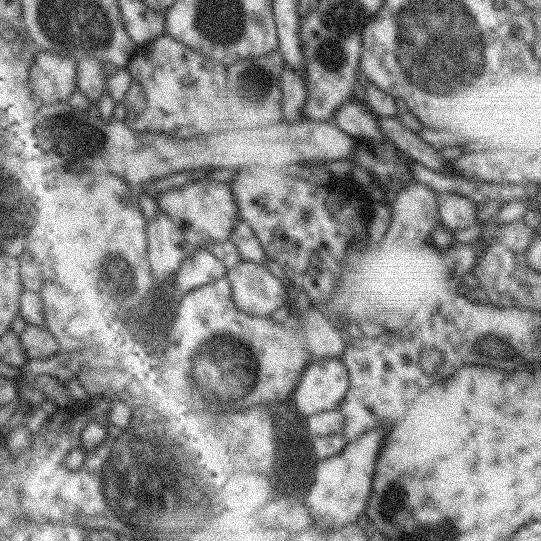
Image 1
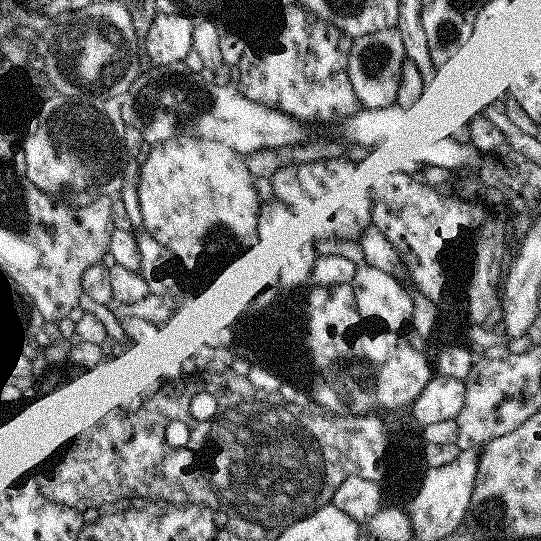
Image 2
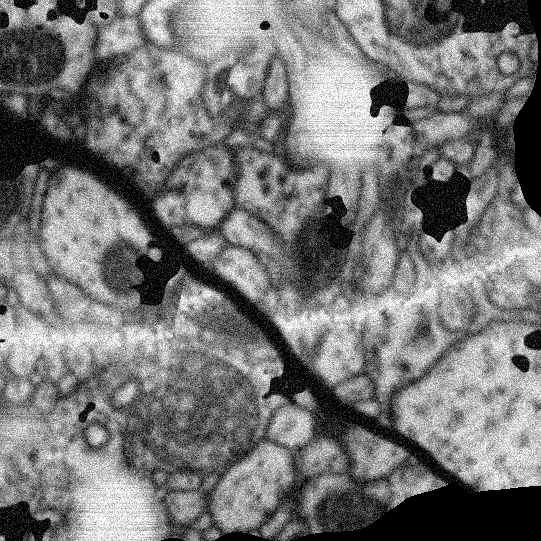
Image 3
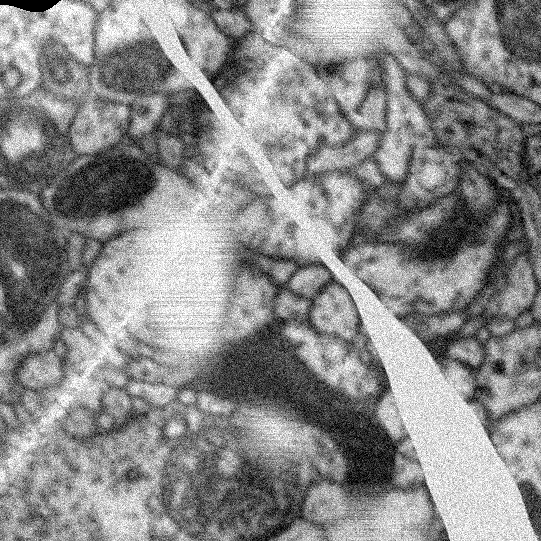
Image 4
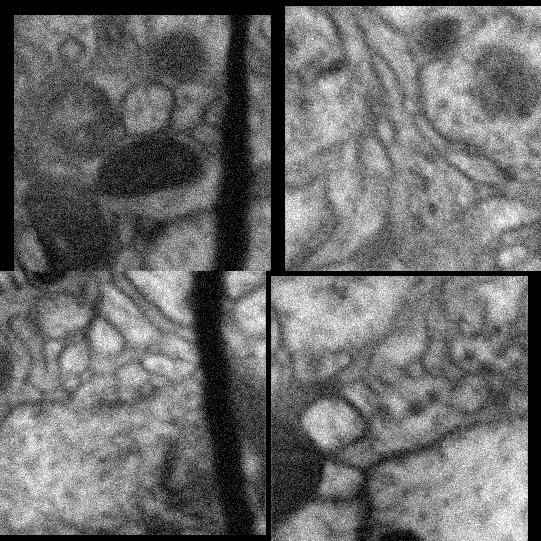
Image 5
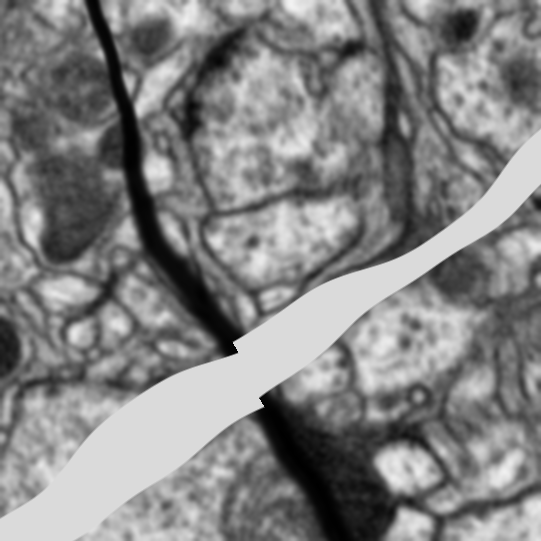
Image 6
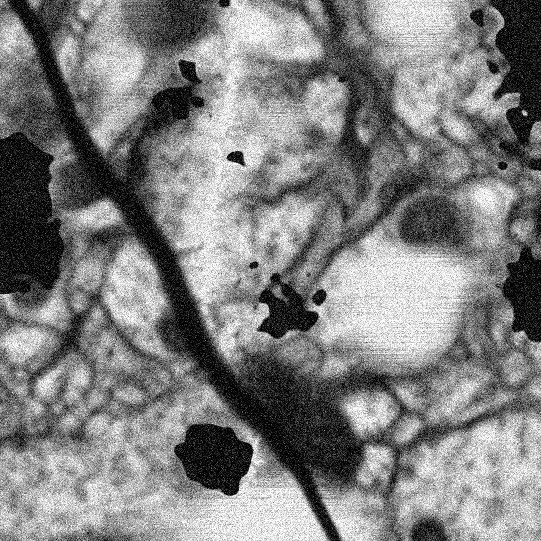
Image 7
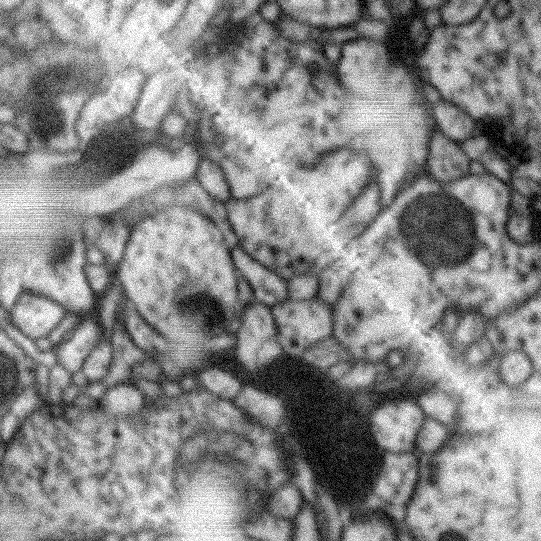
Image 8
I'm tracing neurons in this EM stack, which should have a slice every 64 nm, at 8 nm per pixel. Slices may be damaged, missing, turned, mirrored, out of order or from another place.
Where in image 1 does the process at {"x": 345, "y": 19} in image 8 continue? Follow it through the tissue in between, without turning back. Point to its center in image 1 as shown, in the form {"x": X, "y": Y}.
{"x": 221, "y": 14}

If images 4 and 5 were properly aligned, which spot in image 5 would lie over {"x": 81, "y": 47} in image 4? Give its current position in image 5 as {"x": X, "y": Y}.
{"x": 134, "y": 26}

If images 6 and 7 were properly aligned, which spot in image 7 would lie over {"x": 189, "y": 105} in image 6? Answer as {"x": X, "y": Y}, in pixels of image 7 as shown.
{"x": 135, "y": 156}

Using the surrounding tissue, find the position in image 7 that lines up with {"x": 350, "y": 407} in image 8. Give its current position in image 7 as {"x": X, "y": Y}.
{"x": 321, "y": 403}

